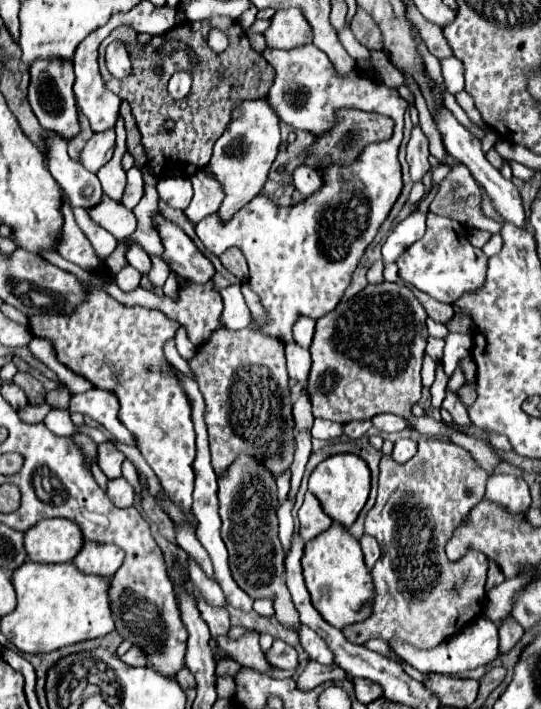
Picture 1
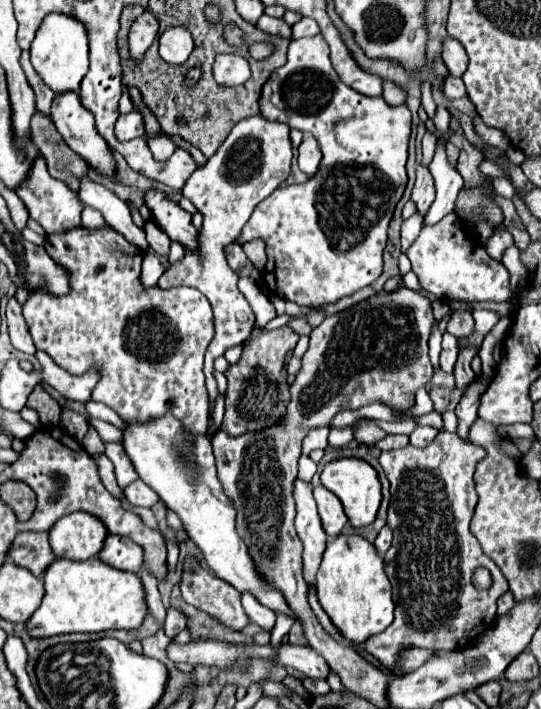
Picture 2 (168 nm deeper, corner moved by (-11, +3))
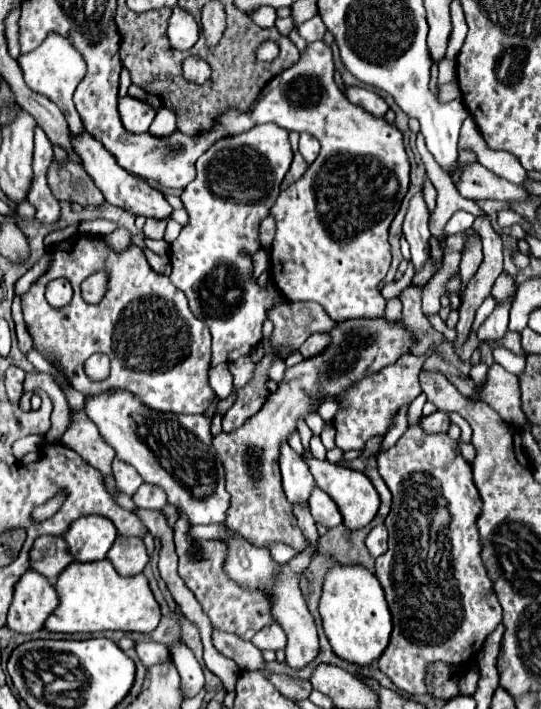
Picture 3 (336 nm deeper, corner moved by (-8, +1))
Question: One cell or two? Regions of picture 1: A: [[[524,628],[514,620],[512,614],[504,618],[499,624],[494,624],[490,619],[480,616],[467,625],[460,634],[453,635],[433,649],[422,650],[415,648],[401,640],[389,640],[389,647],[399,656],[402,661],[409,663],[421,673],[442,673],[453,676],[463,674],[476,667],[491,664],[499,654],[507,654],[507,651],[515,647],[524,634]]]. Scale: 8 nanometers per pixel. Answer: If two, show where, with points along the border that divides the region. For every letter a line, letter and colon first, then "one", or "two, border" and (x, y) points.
A: two, border (498, 625), (496, 628), (499, 653)

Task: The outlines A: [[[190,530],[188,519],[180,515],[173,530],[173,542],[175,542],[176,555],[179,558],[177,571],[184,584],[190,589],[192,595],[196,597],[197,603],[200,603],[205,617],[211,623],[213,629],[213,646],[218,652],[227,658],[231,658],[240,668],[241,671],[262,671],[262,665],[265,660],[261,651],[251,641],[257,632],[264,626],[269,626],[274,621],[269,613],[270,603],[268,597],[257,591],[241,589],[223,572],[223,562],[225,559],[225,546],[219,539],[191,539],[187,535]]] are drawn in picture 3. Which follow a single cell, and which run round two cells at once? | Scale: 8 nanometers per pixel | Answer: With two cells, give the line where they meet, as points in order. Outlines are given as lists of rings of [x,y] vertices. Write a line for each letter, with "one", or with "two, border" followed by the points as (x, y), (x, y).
A: two, border (213, 631), (226, 631), (250, 640)

